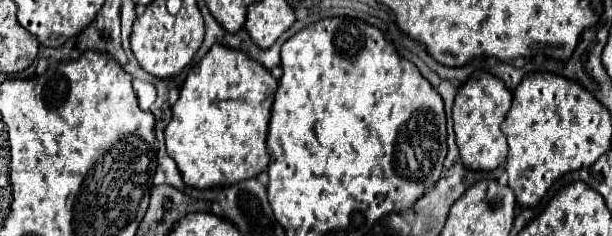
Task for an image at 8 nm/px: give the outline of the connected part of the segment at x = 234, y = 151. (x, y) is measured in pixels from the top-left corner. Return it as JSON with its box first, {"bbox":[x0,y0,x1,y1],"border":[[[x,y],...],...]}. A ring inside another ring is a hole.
{"bbox":[164,46,278,190],"border":[[[212,46],[208,54],[200,60],[198,66],[190,70],[180,90],[180,98],[172,106],[172,120],[164,130],[166,150],[174,158],[182,180],[198,190],[230,186],[234,182],[242,182],[248,178],[256,178],[262,170],[266,170],[270,162],[270,154],[266,148],[268,134],[268,118],[274,102],[274,94],[278,90],[278,80],[250,56],[240,50],[230,50],[226,46]]]}

